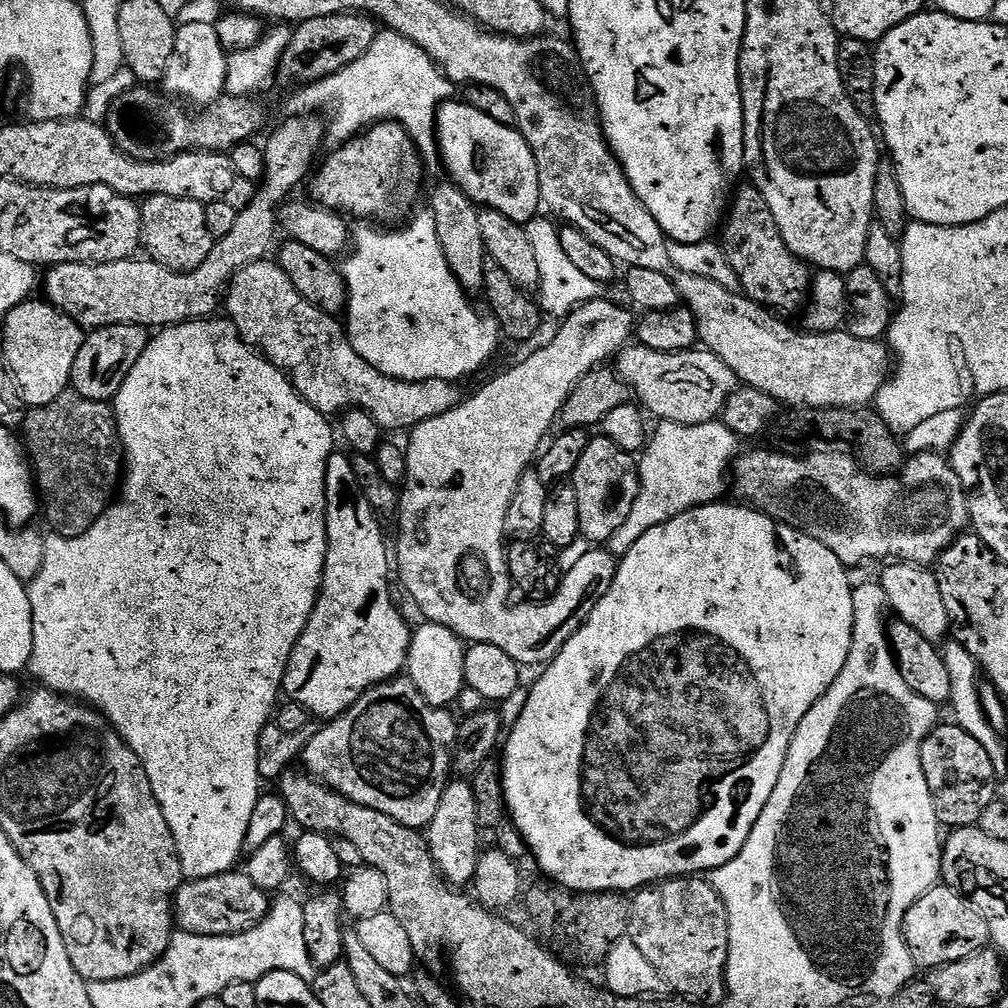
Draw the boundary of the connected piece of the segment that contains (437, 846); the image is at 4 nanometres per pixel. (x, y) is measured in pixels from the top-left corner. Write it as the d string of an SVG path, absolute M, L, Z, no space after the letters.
M467 779L449 781L442 801L438 804L438 811L426 829L426 839L436 868L451 887L464 888L464 885L468 886L473 881L480 857L479 834L481 835L477 822L477 806L471 783Z

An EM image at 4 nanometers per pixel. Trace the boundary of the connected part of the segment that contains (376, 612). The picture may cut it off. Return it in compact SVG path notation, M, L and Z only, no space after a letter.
M340 450L333 451L326 466L326 530L328 531L328 549L326 550L326 562L324 563L324 580L320 583L320 597L316 599L316 605L310 614L306 630L298 638L298 642L290 654L288 675L286 677L287 699L293 704L302 705L309 714L329 712L329 717L335 718L340 716L354 702L358 702L358 698L362 698L362 694L366 694L368 689L375 688L376 685L383 684L386 680L399 677L405 671L408 663L408 647L412 641L413 629L411 627L408 628L407 622L404 621L404 612L399 608L395 608L390 602L389 590L387 589L390 579L390 573L388 573L388 564L390 568L390 552L388 556L388 548L384 545L384 532L380 527L382 527L381 521L378 519L376 513L373 512L370 502L366 502L366 498L360 489L360 483L356 480L352 456L348 454L343 456Z

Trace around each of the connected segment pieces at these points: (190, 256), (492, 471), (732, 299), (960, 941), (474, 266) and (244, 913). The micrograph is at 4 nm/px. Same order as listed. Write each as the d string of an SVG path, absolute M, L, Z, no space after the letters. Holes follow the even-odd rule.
M149 196L143 201L143 211L152 212L152 218L144 220L143 247L147 255L174 272L192 272L206 258L214 243L210 226L206 226L206 207L188 198Z
M607 298L591 300L588 304L584 304L580 308L577 308L575 312L572 312L561 324L564 325L557 330L556 337L549 342L548 348L538 349L533 356L528 356L521 364L514 365L509 372L504 372L501 376L494 377L477 396L472 396L469 400L468 397L461 399L457 408L451 408L446 414L442 414L438 418L430 418L426 422L422 422L418 427L411 429L410 435L407 437L407 439L409 438L408 444L406 443L406 451L408 454L406 458L406 478L404 479L402 487L399 489L400 511L398 513L398 525L400 524L400 537L397 538L396 542L400 545L400 553L398 553L397 556L395 553L394 564L395 567L396 564L400 567L398 579L403 584L405 592L407 592L407 599L411 601L412 604L414 602L420 607L420 612L424 615L423 619L425 621L446 626L455 636L460 637L461 640L467 642L469 645L489 644L490 646L498 646L498 650L506 650L516 658L517 664L521 666L527 666L527 664L532 663L541 663L540 665L543 665L545 662L551 662L551 660L559 654L565 642L590 618L594 606L598 606L598 602L602 602L602 598L608 593L610 586L614 582L616 569L618 567L617 557L613 556L611 552L605 550L603 547L596 546L593 547L596 548L593 552L592 549L585 551L584 556L578 558L578 562L574 562L574 566L571 570L563 573L558 587L552 594L554 596L548 602L544 604L512 604L508 602L508 595L514 592L514 588L510 583L510 565L506 555L504 519L506 518L507 511L510 509L510 502L515 492L515 487L518 486L518 482L524 472L529 471L529 469L533 467L542 445L549 439L548 431L551 430L552 423L554 425L557 423L560 412L564 409L564 403L568 401L568 395L572 392L573 388L575 388L577 382L588 372L607 365L604 363L606 363L608 359L609 363L609 361L629 343L630 337L634 332L634 316L632 320L631 314L628 313L626 309L615 308ZM471 552L484 559L484 564L488 567L489 574L496 579L496 584L489 586L488 593L485 594L484 600L471 600L471 598L460 589L460 563L463 562L464 556L470 555Z
M683 274L679 277L678 287L680 289L680 295L682 297L683 307L687 308L688 312L694 319L696 319L696 334L699 340L699 343L703 345L705 349L709 352L713 352L715 356L718 358L722 358L722 362L726 362L726 366L730 366L730 370L734 370L734 374L736 375L737 381L741 385L753 388L754 390L762 390L762 394L770 394L770 398L774 398L781 406L787 406L788 404L792 408L800 408L799 410L807 410L809 408L854 408L857 409L861 406L868 406L875 401L876 395L878 394L878 390L883 386L885 380L888 379L890 375L890 349L887 343L881 342L880 340L859 340L858 338L854 338L847 330L839 330L835 332L810 332L807 330L799 330L800 332L795 332L794 329L791 328L790 325L787 324L787 319L781 318L779 315L773 314L769 309L763 308L761 304L755 304L752 300L748 299L747 296L741 294L740 292L731 292L730 290L726 290L722 286L718 286L718 282L714 282L710 278L702 278L701 276L695 276L694 274Z
M943 886L932 888L910 910L904 919L904 941L917 969L935 970L947 964L962 962L970 954L983 952L989 947L990 937L986 918L974 910L974 906L960 893Z
M445 180L437 186L430 208L435 218L435 230L438 231L439 242L442 243L447 264L456 281L468 292L483 289L488 259L476 205L456 184Z
M243 871L223 872L210 878L181 884L174 901L174 924L181 932L195 936L237 936L257 928L270 911L270 896Z

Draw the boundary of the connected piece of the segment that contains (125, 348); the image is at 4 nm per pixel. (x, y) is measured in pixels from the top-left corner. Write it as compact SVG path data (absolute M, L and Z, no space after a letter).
M140 324L106 326L89 331L82 350L78 350L78 358L74 358L71 391L86 400L111 401L118 394L122 382L126 382L130 370L134 370L134 362L138 362L148 349L149 339L149 329Z

